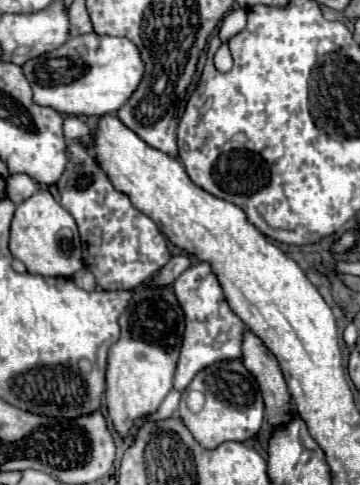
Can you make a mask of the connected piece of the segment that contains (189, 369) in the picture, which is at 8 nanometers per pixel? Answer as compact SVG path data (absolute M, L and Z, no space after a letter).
M198 262L184 270L174 282L174 294L186 316L184 344L180 350L180 360L174 376L174 388L184 390L192 378L202 370L222 360L240 360L242 358L242 338L246 332L244 322L230 310L222 286L212 272L208 262Z

